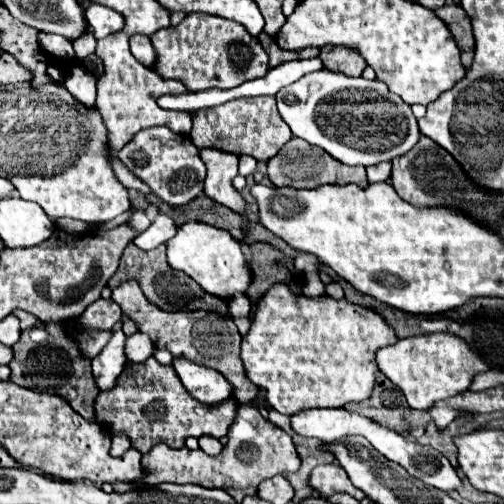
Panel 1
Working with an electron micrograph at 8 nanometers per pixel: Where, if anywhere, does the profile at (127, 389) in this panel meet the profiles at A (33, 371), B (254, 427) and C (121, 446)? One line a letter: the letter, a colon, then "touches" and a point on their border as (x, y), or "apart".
A: touches (94, 405)
B: touches (166, 444)
C: touches (125, 433)

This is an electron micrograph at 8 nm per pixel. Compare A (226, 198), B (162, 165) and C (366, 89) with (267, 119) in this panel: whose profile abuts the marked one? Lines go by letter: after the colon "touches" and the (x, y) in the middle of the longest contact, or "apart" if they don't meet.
A: touches (220, 150)
B: touches (192, 142)
C: touches (282, 117)

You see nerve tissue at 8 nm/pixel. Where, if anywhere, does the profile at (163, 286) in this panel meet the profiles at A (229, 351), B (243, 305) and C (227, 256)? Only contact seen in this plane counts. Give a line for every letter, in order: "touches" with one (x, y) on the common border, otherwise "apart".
A: touches (162, 308)
B: touches (228, 308)
C: touches (191, 277)

